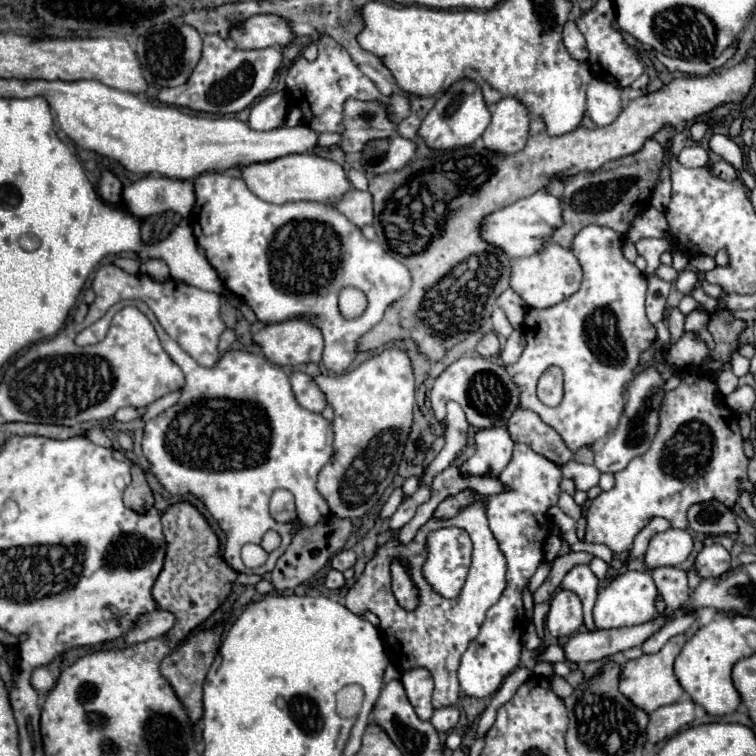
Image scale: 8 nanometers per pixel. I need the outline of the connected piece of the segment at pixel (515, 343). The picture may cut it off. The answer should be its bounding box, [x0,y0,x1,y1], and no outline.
[500,330,526,366]

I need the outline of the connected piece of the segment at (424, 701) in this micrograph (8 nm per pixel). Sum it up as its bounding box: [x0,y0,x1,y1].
[402,668,434,720]

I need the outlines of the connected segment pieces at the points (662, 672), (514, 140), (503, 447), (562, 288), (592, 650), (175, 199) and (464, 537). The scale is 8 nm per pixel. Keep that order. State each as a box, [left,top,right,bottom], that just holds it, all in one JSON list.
[[620,634,686,714],[482,98,530,156],[460,428,514,478],[510,240,582,308],[562,618,666,664],[122,176,196,218],[424,528,472,598]]

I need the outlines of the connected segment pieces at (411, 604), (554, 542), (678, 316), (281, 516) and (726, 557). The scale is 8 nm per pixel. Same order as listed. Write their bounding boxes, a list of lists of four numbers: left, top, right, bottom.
[[390,558,420,610],[544,534,562,562],[668,308,686,342],[270,490,294,522],[694,544,730,578]]

